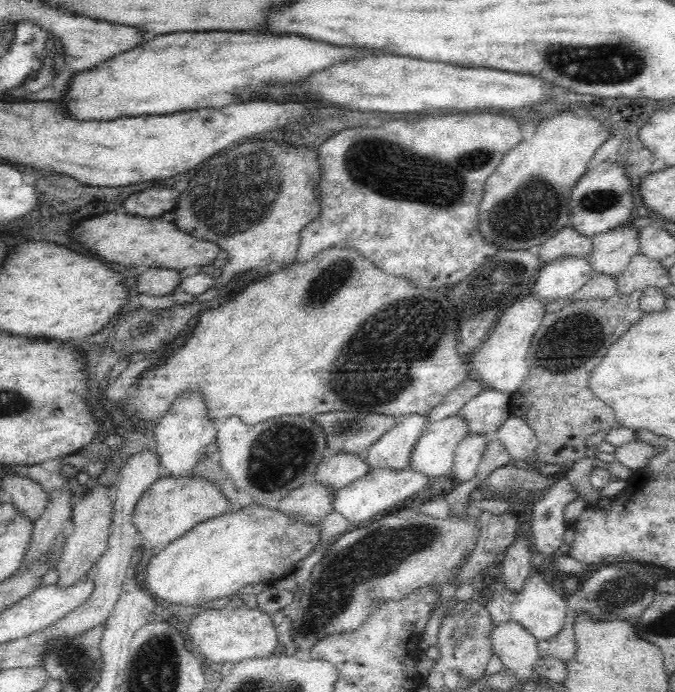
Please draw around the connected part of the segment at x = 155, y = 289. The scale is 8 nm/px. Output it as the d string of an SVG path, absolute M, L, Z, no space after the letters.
M150 268L144 273L139 273L136 291L140 294L152 296L172 294L175 290L178 290L180 280L182 280L180 271Z

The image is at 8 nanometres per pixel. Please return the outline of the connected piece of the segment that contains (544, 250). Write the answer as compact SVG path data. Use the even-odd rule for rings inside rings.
M568 225L540 245L538 257L542 263L547 263L558 257L588 257L591 250L592 237L580 234Z

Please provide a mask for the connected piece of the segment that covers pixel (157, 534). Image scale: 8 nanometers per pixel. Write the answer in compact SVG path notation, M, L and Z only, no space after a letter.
M193 475L188 478L162 476L155 484L150 485L136 504L136 511L132 516L138 530L136 542L146 549L166 548L195 525L219 514L228 513L230 509L229 499L218 486L206 478Z

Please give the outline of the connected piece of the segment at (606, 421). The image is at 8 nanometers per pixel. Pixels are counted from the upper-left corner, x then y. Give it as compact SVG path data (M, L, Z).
M641 290L632 291L627 295L618 292L607 299L582 299L565 305L560 310L546 313L538 330L534 332L528 354L529 373L525 381L511 394L510 412L522 417L526 424L534 429L539 443L535 450L534 459L546 465L558 464L564 466L563 473L571 468L577 460L586 456L586 436L596 434L600 430L608 430L616 424L614 409L611 409L598 399L588 385L592 370L600 364L608 349L632 326L642 318L640 308Z

